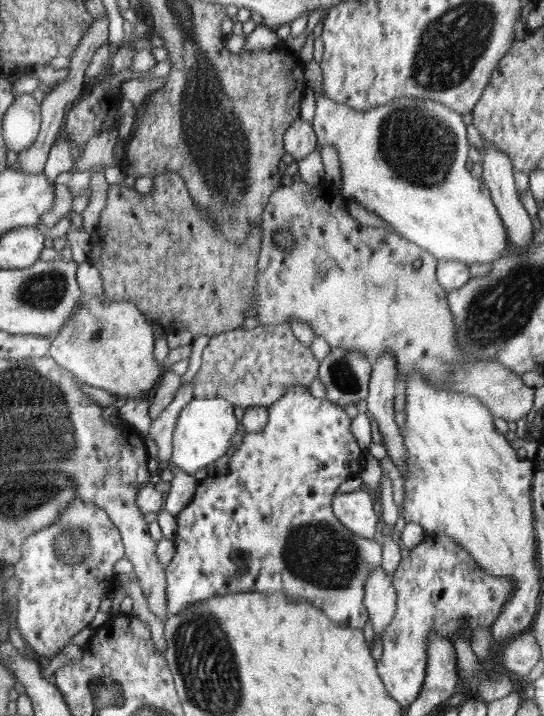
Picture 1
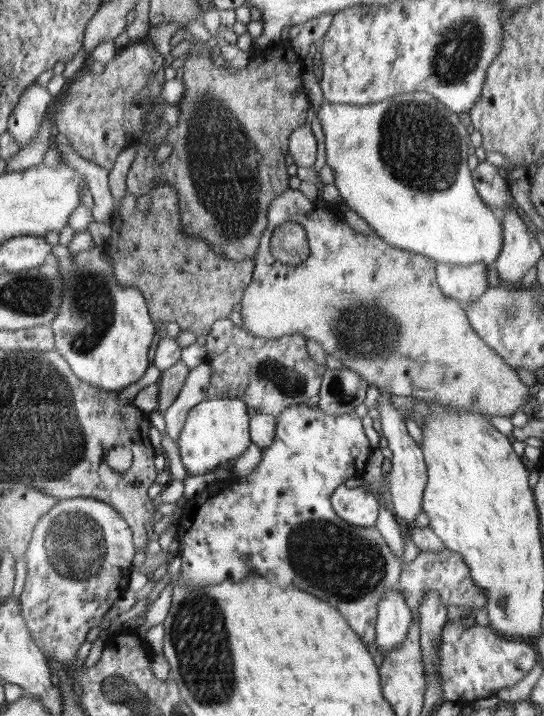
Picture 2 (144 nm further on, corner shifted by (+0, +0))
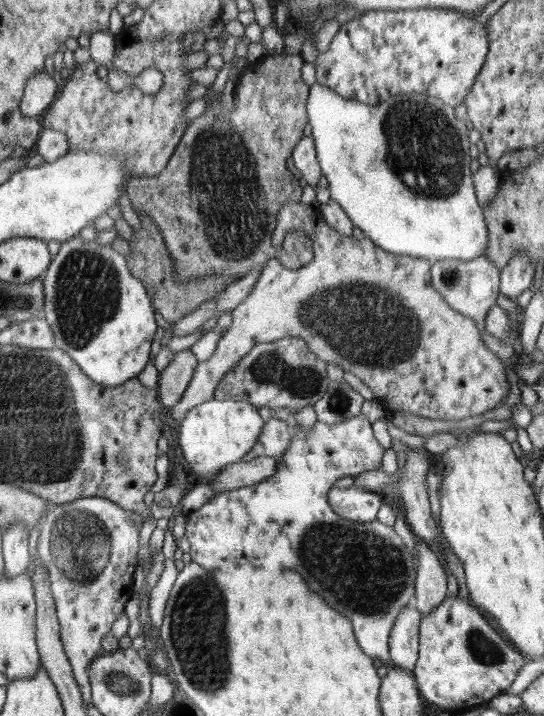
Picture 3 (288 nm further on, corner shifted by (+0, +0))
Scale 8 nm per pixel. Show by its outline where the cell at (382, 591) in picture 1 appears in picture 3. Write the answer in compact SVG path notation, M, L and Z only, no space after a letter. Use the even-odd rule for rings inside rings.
M413 604L405 606L405 610L397 616L387 642L389 660L393 668L413 672L419 650L419 624L421 612L417 612Z

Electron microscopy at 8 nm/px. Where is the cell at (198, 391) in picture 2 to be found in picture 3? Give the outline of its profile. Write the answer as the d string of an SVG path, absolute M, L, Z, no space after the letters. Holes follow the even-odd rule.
M285 202L279 210L277 226L273 230L273 246L281 246L285 232L305 232L313 242L313 260L305 268L287 270L279 260L271 258L257 278L249 296L231 312L231 326L221 332L213 356L199 362L195 374L181 398L181 402L169 408L169 414L181 424L187 410L211 402L215 398L215 388L223 376L237 366L255 346L263 342L301 338L309 350L325 364L337 364L343 372L359 376L363 386L375 392L379 404L387 414L409 412L431 420L463 420L467 416L485 414L501 406L509 394L509 384L505 380L505 364L497 358L481 340L475 322L459 312L455 312L431 286L431 264L425 258L395 256L381 250L369 238L341 236L331 230L319 206L305 206L301 202Z

